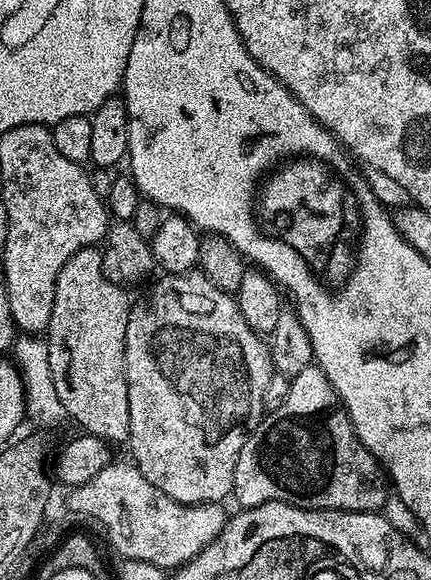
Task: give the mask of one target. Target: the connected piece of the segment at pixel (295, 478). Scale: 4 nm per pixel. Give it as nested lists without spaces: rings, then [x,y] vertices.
[[[309,364],[304,370],[300,370],[300,374],[292,377],[290,389],[288,390],[288,398],[284,398],[284,402],[280,402],[280,406],[276,406],[276,410],[266,412],[258,425],[254,427],[254,431],[250,433],[250,437],[244,442],[244,446],[240,450],[240,458],[236,458],[236,474],[234,475],[233,499],[239,500],[242,508],[255,508],[261,504],[268,502],[284,502],[291,504],[297,508],[335,508],[341,512],[378,512],[385,509],[386,498],[388,495],[388,476],[381,464],[374,455],[368,451],[360,442],[360,438],[354,433],[354,427],[350,421],[350,416],[345,410],[337,410],[333,412],[330,407],[339,403],[338,395],[334,393],[333,386],[328,382],[328,378],[320,371],[317,364]]]

